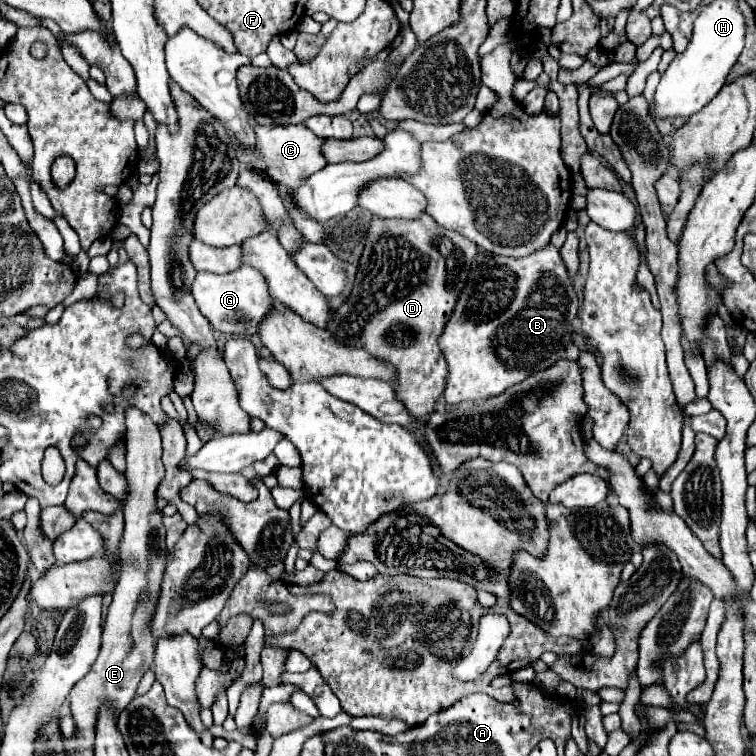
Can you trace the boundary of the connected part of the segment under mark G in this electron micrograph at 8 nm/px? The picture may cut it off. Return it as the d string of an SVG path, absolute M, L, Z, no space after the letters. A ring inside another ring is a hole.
M241 265L237 271L215 275L199 271L193 283L193 297L197 301L197 307L201 315L211 323L213 329L237 337L253 337L259 333L259 323L273 311L273 297L269 295L269 287L265 277L249 267Z

